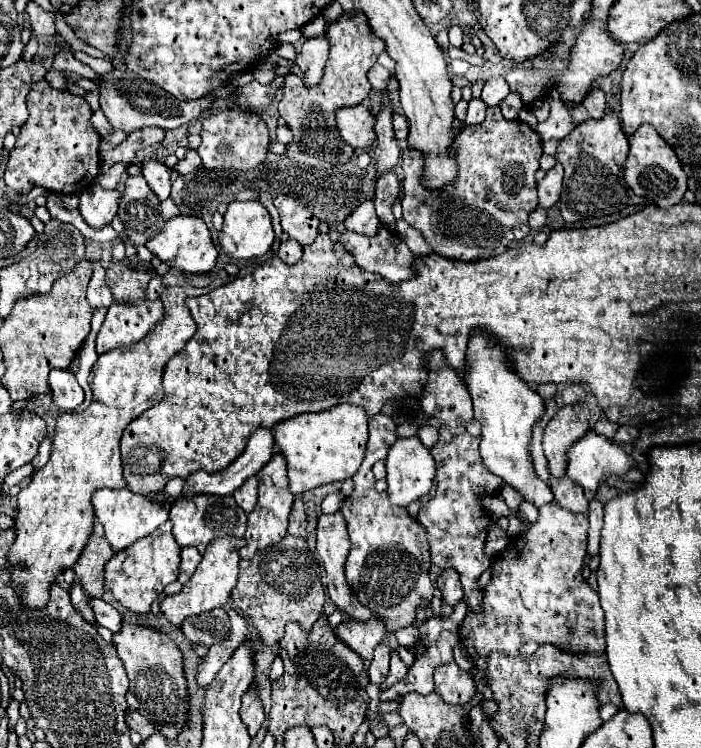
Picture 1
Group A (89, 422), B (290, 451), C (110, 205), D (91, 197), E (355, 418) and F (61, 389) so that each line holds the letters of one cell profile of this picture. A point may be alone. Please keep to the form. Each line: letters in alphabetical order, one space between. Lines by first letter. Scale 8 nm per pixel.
A
B E
C D
F

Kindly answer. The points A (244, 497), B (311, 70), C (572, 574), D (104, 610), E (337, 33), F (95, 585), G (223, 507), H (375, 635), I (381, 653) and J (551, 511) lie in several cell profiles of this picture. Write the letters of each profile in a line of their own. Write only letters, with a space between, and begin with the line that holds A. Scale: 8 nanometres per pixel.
A
B
C J
D
E
F
G
H
I

